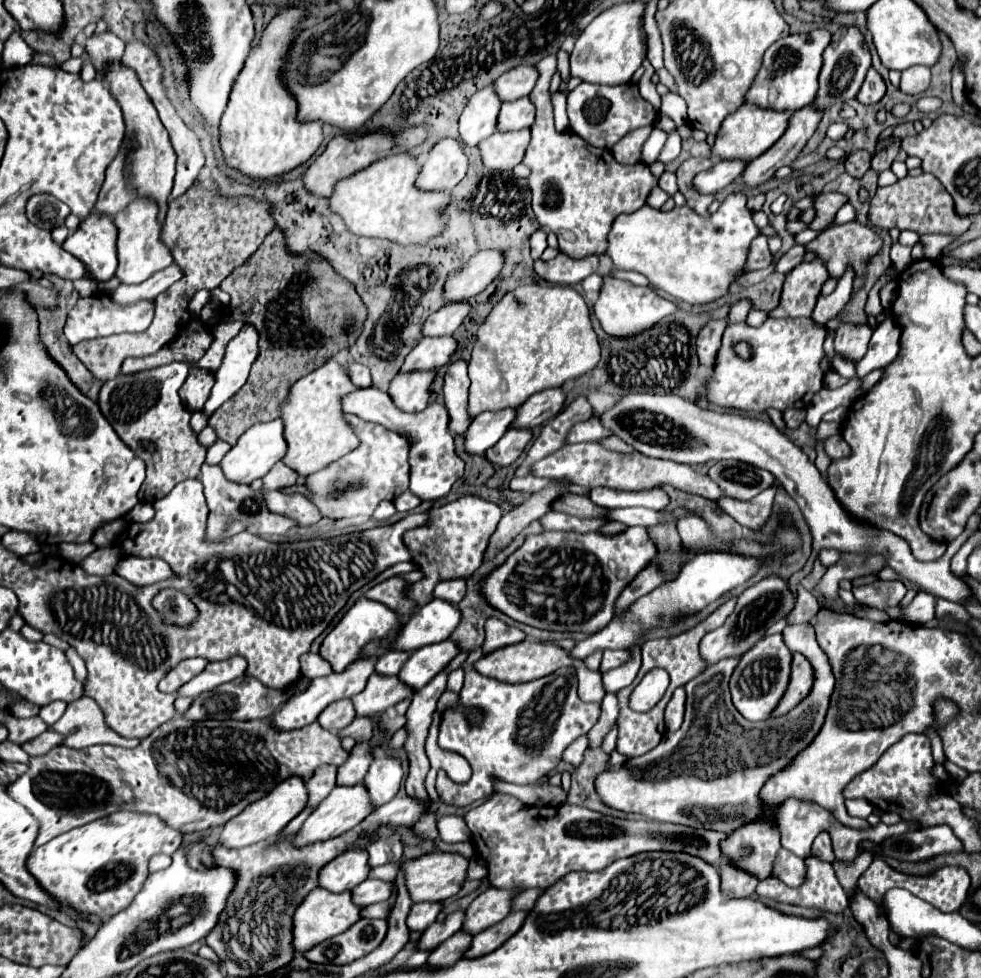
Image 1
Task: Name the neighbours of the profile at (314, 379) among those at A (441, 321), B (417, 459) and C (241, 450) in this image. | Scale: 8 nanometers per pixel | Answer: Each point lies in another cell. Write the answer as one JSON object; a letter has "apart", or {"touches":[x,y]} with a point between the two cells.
{"A":"apart","B":{"touches":[343,396]},"C":{"touches":[283,437]}}

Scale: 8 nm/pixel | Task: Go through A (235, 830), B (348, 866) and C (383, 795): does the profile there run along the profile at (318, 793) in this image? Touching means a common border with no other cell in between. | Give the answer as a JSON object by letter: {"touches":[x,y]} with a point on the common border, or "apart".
{"A":{"touches":[307,794]},"B":"apart","C":"apart"}

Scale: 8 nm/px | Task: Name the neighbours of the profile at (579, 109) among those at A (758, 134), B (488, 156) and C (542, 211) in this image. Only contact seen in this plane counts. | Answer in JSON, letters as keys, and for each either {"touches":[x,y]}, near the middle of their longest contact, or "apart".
{"A":"apart","B":"apart","C":{"touches":[587,141]}}

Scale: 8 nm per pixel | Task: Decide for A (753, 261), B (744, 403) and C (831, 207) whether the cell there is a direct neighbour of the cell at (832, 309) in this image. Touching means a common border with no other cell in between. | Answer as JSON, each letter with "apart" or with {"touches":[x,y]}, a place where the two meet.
{"A":"apart","B":{"touches":[815,322]},"C":"apart"}

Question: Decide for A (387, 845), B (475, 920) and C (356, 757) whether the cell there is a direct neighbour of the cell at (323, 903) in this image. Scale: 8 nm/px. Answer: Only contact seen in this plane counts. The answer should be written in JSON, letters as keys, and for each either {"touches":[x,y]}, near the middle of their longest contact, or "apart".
{"A":"apart","B":"apart","C":"apart"}

